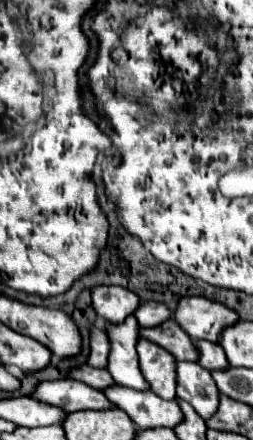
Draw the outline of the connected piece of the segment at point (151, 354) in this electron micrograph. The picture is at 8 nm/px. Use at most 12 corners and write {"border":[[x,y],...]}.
{"border":[[152,341],[136,345],[140,369],[162,399],[176,397],[176,359]]}

